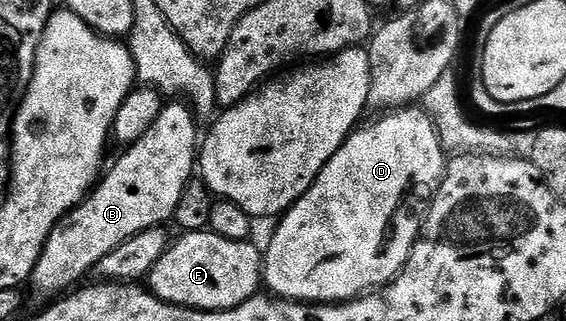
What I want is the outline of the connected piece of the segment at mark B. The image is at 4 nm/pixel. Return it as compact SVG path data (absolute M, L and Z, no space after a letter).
M187 102L172 103L161 106L156 120L150 129L136 143L127 148L128 151L97 182L94 190L80 206L69 211L50 233L44 243L42 253L34 265L30 276L32 295L36 299L52 301L63 296L73 285L79 284L80 277L90 268L95 268L106 253L113 251L122 241L134 237L151 227L167 224L173 218L179 199L188 187L198 163L198 135L196 139L197 116Z

